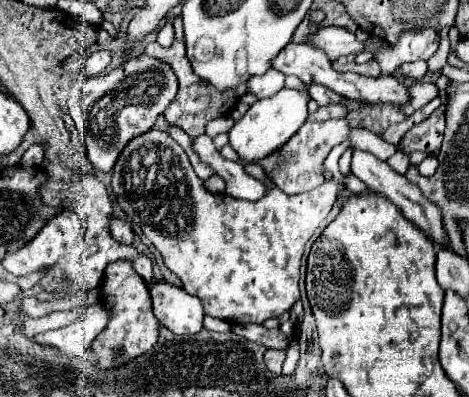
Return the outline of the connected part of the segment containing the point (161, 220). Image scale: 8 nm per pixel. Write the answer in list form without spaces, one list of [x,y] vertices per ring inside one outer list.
[[[155,128],[125,144],[111,174],[111,188],[117,204],[161,252],[163,262],[181,278],[183,288],[203,302],[205,314],[235,324],[261,324],[267,318],[281,316],[293,306],[299,298],[297,282],[305,244],[327,218],[337,196],[335,180],[317,186],[311,192],[293,196],[271,188],[257,202],[229,198],[227,194],[213,194],[193,172],[185,150],[165,132]]]

